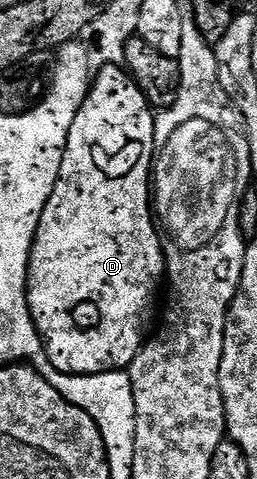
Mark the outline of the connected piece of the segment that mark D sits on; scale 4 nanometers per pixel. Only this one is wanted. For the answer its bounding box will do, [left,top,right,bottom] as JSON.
[28,64,165,376]

